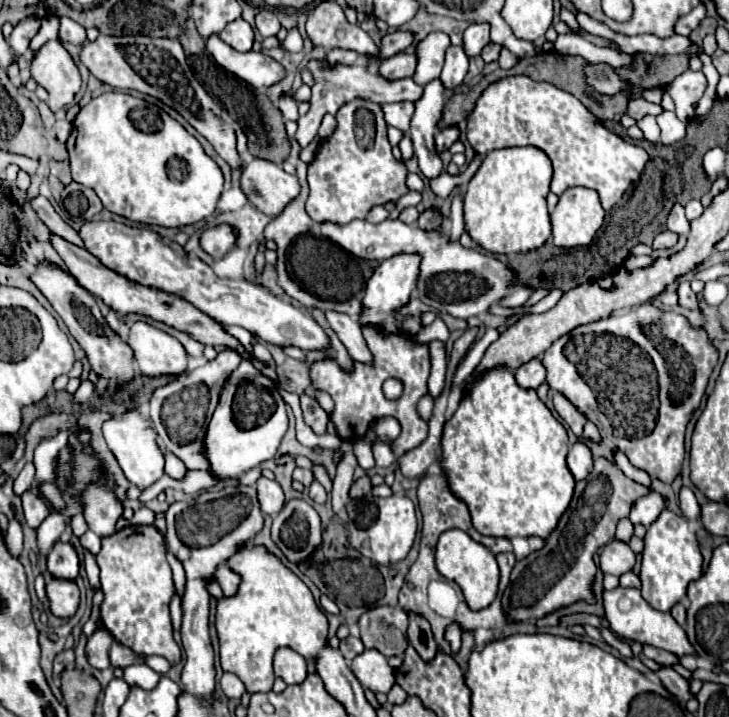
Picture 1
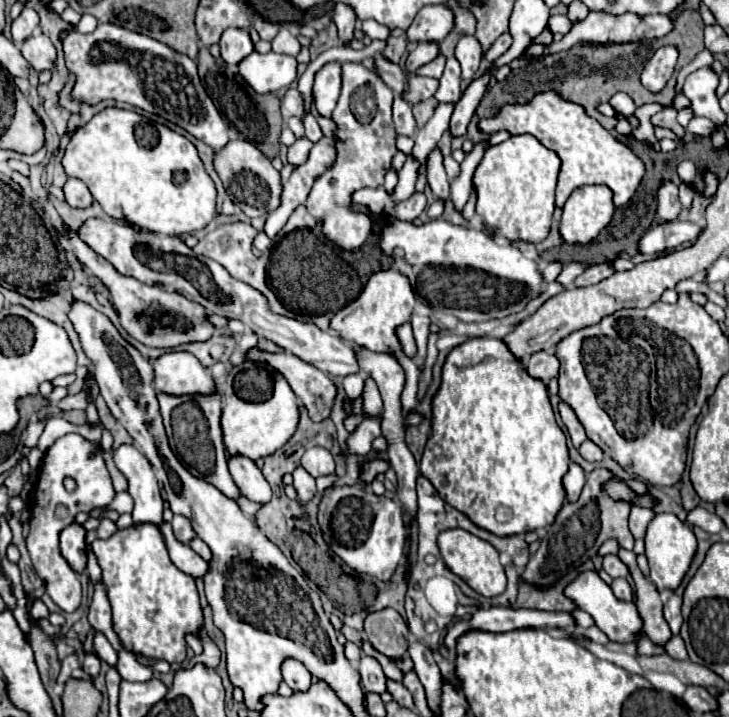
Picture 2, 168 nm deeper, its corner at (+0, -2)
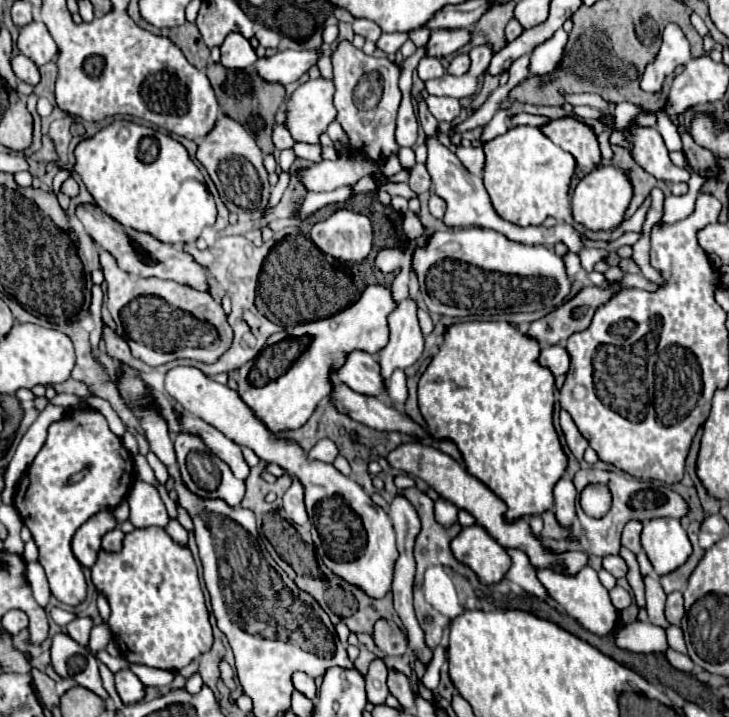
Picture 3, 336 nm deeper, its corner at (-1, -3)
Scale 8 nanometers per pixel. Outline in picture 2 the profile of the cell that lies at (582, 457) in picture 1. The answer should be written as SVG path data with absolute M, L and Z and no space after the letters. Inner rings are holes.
M571 463L569 471L563 477L563 485L565 485L565 491L567 491L567 499L575 501L579 497L579 493L583 491L583 487L585 487L585 471L583 471L583 467L577 465L577 463Z

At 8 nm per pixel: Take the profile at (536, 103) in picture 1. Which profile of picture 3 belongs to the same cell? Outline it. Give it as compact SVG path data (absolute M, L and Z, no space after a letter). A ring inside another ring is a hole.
M568 116L568 118L556 118L550 124L546 124L544 128L540 128L554 144L562 146L564 150L568 150L576 162L576 176L582 178L584 174L588 174L590 170L600 166L602 154L598 148L598 140L596 134L580 124L576 118Z

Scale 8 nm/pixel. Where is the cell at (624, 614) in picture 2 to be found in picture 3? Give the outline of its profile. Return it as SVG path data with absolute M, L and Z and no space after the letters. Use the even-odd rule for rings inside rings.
M586 566L578 572L578 578L566 578L554 570L538 570L536 572L540 584L546 588L546 594L574 620L578 620L586 630L590 630L592 634L598 636L606 636L608 632L614 630L614 626L618 624L618 610L614 610L610 598L608 598L608 590L600 584L598 574Z

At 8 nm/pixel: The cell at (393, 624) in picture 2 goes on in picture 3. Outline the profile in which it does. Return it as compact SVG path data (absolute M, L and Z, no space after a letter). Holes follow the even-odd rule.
M378 620L376 622L376 626L374 626L374 642L384 654L390 654L390 656L402 656L408 650L406 636L390 620Z

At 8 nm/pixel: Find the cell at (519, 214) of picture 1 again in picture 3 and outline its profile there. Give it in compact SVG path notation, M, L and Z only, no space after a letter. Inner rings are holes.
M514 126L506 134L484 142L484 186L494 210L518 226L540 226L548 216L568 222L579 233L584 231L570 212L570 184L576 172L576 160L570 152L556 146L540 128Z

